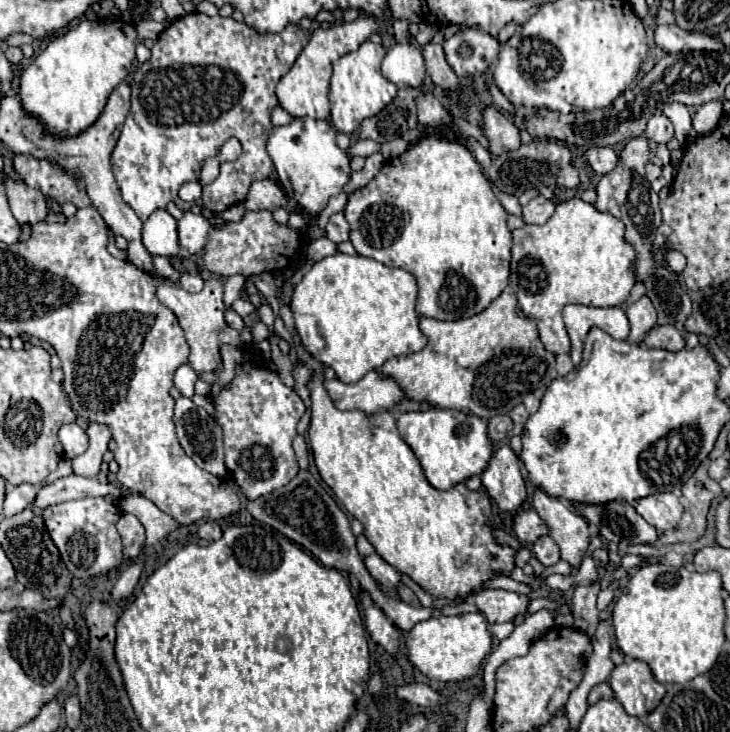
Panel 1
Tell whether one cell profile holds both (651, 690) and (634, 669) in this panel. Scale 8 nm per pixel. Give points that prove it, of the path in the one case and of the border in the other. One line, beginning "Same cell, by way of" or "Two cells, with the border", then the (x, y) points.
Same cell, by way of (645, 676)

